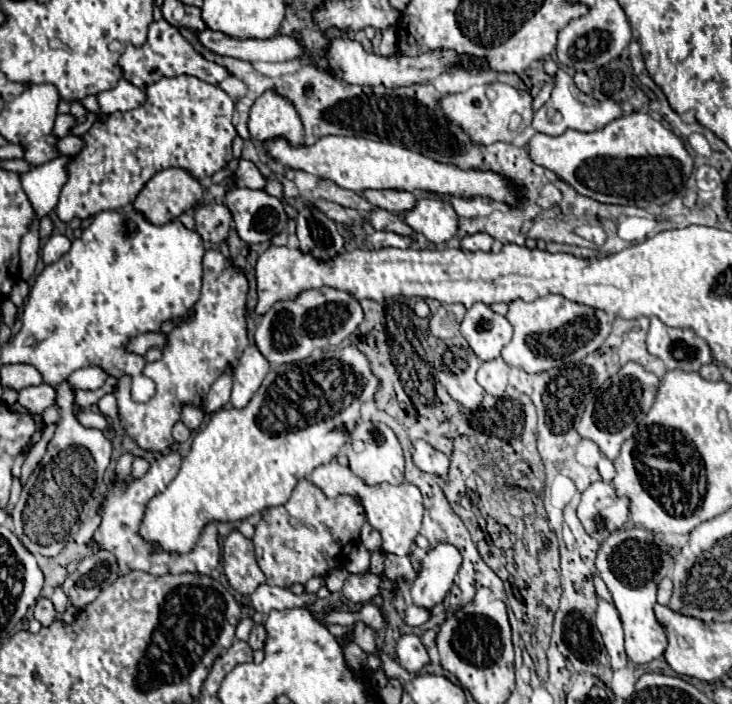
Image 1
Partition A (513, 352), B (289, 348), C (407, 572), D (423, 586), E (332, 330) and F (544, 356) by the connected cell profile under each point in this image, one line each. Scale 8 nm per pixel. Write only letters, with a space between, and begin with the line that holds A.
A F
B E
C
D

